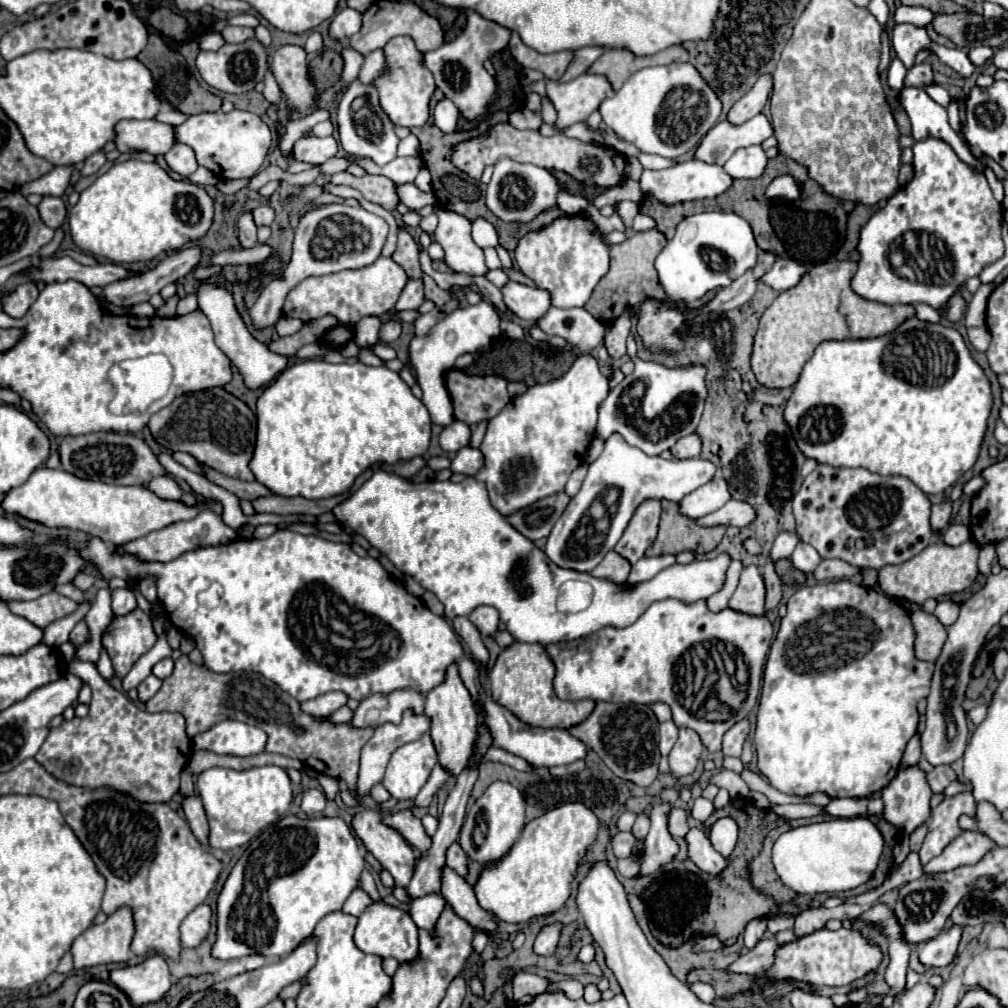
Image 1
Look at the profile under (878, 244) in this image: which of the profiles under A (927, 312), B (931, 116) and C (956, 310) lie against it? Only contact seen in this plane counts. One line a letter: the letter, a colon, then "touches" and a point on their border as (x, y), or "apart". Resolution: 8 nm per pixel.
A: touches (929, 305)
B: touches (954, 152)
C: touches (948, 301)

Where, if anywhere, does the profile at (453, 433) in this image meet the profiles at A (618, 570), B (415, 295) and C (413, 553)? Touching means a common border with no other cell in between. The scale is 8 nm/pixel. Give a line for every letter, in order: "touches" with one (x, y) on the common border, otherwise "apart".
A: apart
B: apart
C: apart

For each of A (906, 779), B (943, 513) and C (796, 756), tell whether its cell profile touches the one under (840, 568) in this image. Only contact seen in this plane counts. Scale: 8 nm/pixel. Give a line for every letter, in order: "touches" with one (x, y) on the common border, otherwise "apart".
A: apart
B: apart
C: touches (833, 580)

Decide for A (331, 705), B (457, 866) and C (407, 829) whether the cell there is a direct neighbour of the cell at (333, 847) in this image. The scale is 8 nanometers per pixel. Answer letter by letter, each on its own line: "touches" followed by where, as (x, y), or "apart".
A: apart
B: apart
C: apart

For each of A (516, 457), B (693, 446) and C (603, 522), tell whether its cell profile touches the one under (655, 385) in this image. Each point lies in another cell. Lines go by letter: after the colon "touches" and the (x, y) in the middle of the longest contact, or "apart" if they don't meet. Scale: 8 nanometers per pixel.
A: touches (597, 414)
B: touches (682, 437)
C: touches (631, 445)

